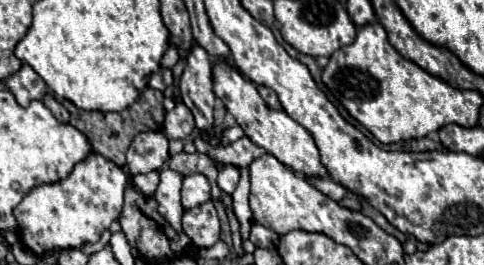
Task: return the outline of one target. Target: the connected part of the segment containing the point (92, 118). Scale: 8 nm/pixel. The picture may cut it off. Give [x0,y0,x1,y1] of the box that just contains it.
[62,87,166,167]

